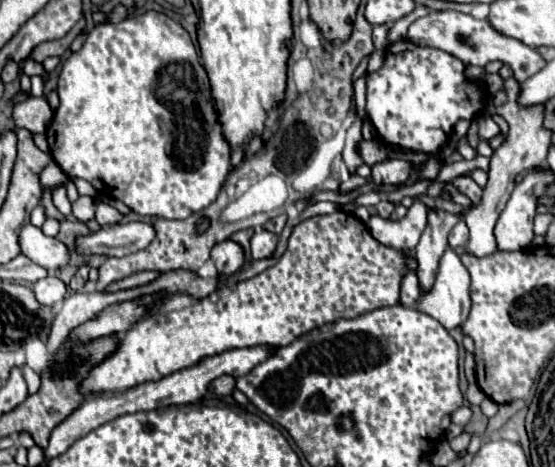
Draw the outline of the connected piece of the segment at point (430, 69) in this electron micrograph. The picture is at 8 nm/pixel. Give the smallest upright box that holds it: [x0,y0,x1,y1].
[366,41,486,155]

